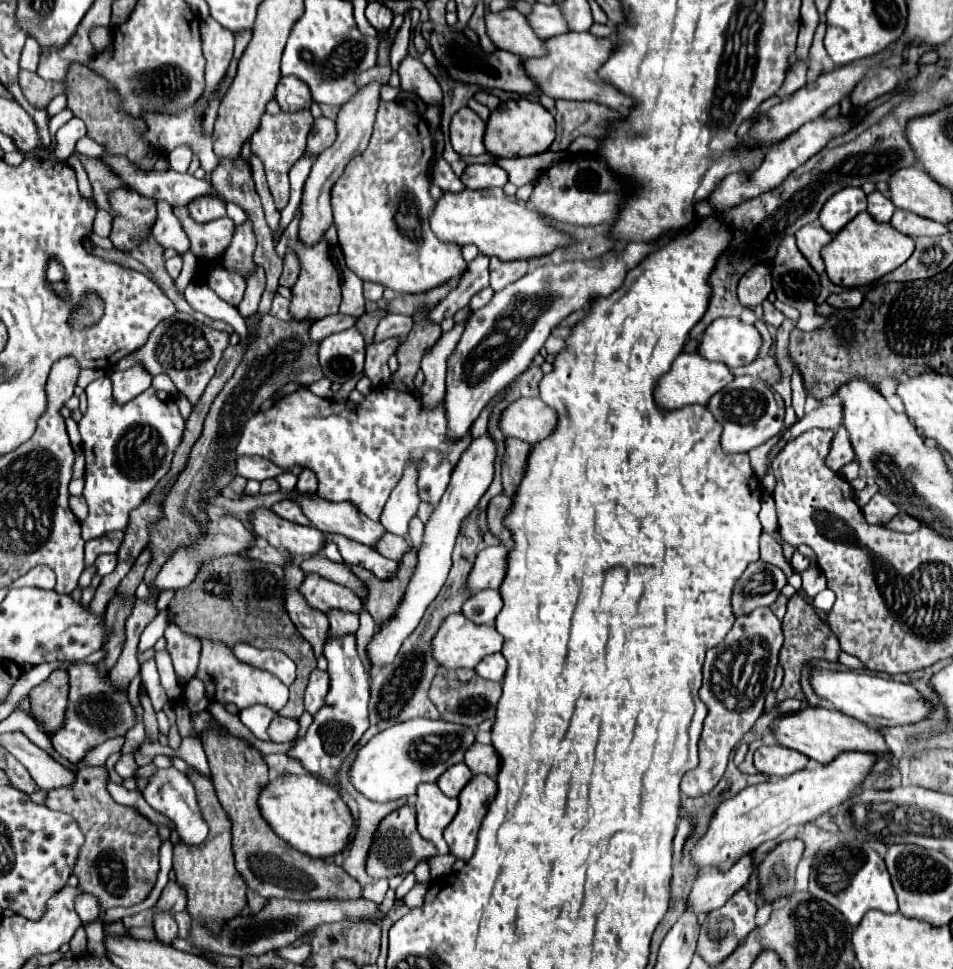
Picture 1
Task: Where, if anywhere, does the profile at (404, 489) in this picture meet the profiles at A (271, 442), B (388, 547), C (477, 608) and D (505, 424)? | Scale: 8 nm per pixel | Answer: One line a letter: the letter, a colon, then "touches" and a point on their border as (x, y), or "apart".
A: touches (398, 483)
B: touches (396, 534)
C: apart
D: apart

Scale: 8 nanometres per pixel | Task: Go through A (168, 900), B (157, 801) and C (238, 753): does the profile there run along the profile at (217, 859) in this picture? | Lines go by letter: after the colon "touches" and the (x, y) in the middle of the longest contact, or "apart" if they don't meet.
A: touches (185, 891)
B: touches (200, 814)
C: touches (231, 832)

